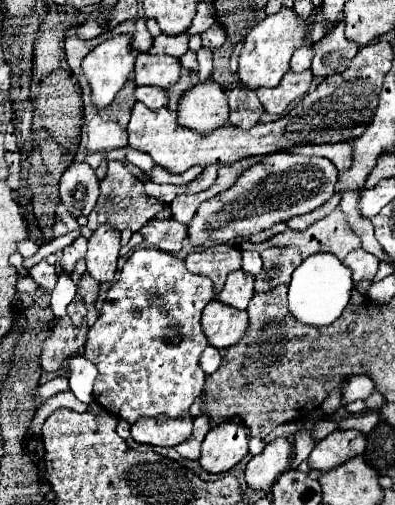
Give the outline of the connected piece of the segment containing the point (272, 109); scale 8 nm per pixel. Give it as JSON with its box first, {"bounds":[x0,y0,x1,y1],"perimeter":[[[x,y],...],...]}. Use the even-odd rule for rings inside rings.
{"bounds":[257,71,313,113],"perimeter":[[[289,71],[281,85],[275,89],[259,89],[257,97],[263,103],[267,113],[283,113],[295,99],[303,97],[313,81],[313,73],[311,71],[303,71],[303,73],[293,73]]]}

